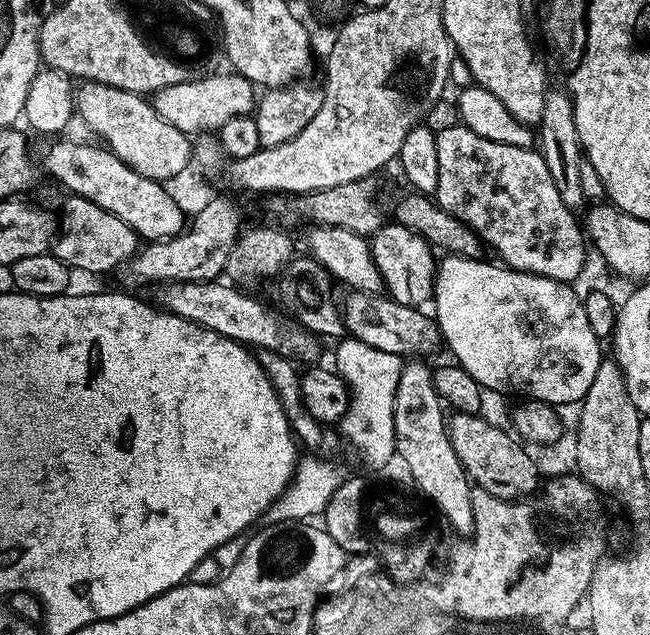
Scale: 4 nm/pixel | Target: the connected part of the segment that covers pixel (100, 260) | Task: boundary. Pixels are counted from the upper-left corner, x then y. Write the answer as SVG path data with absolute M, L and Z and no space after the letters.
M65 195L64 213L58 216L58 235L54 241L54 254L62 262L66 262L68 267L80 272L112 272L116 267L127 265L128 261L136 255L141 247L142 241L137 236L134 229L126 226L122 218L110 214L110 210L102 210L94 202L90 202L81 196Z

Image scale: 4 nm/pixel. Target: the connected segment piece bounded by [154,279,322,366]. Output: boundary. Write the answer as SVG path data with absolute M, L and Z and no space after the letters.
M223 279L203 280L202 282L170 282L155 285L155 303L163 311L173 312L176 316L186 318L198 326L206 326L206 330L214 330L231 340L237 340L245 346L255 349L274 350L274 354L282 354L282 358L295 362L300 366L312 366L320 356L321 337L303 328L299 322L287 315L267 308L260 300L247 296L243 287Z

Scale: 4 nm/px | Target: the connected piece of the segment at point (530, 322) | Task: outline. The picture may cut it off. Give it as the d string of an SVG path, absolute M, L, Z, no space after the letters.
M448 254L436 269L434 319L440 326L443 343L452 351L451 359L489 393L517 392L520 398L541 400L553 406L579 405L590 390L590 382L594 382L602 359L602 341L590 330L583 299L579 295L576 297L572 289L575 287L563 280L516 272L503 263L487 264L486 261Z

